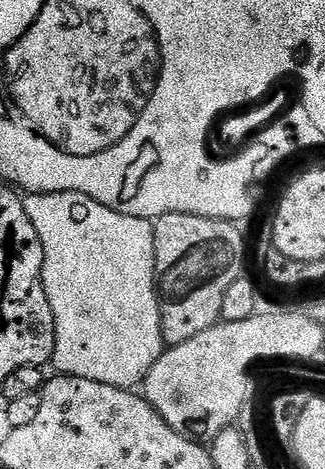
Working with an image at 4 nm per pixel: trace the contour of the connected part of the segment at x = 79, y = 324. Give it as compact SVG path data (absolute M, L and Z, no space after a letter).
M30 192L24 197L24 201L27 218L31 218L31 226L35 226L35 234L39 234L39 242L43 242L43 282L47 290L47 298L51 302L51 310L55 314L55 338L57 339L51 361L52 367L57 367L54 369L63 376L91 378L91 382L103 382L107 386L136 389L167 347L161 329L161 302L157 299L157 263L152 223L143 218L131 218L127 214L119 214L78 192L52 192L51 194Z

